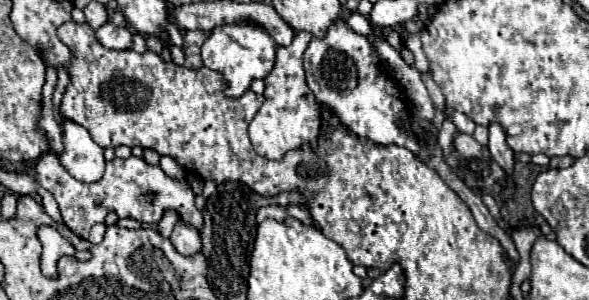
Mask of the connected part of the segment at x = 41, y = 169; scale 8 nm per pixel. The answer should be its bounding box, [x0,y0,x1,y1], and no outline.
[36,152,202,238]

